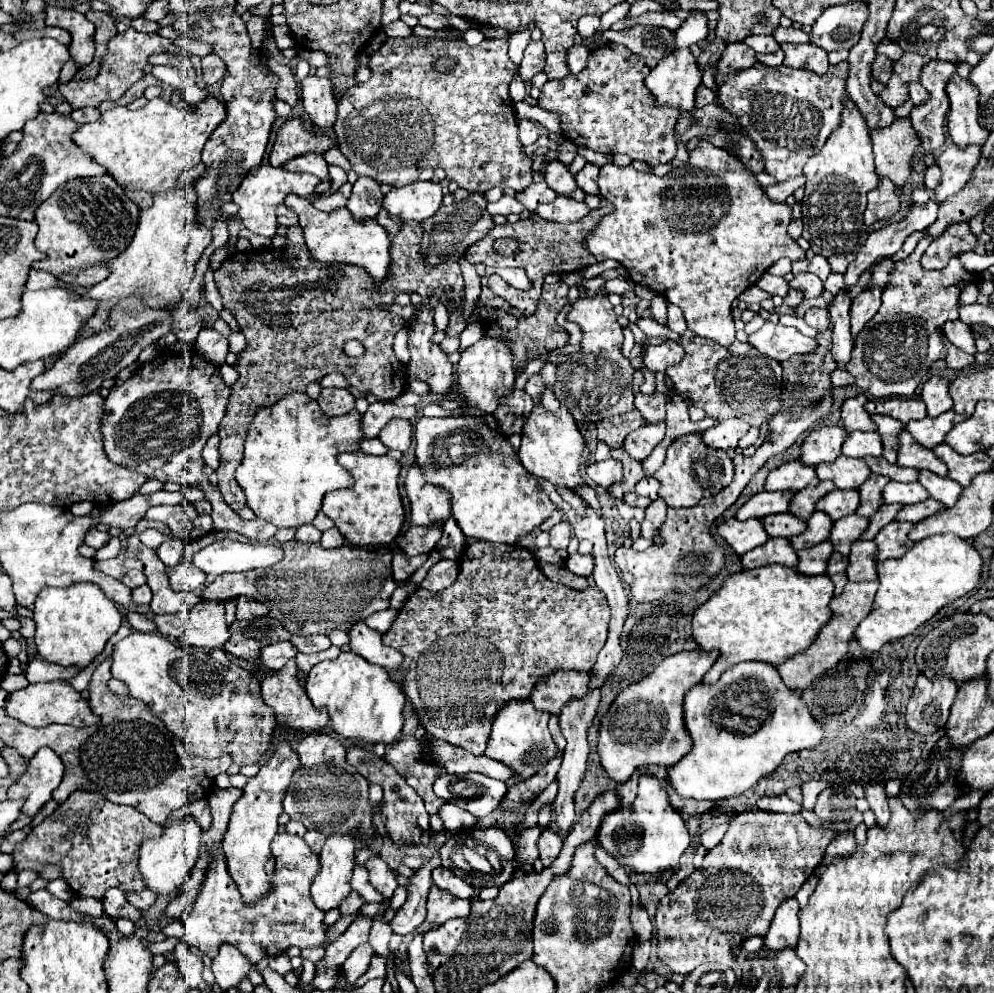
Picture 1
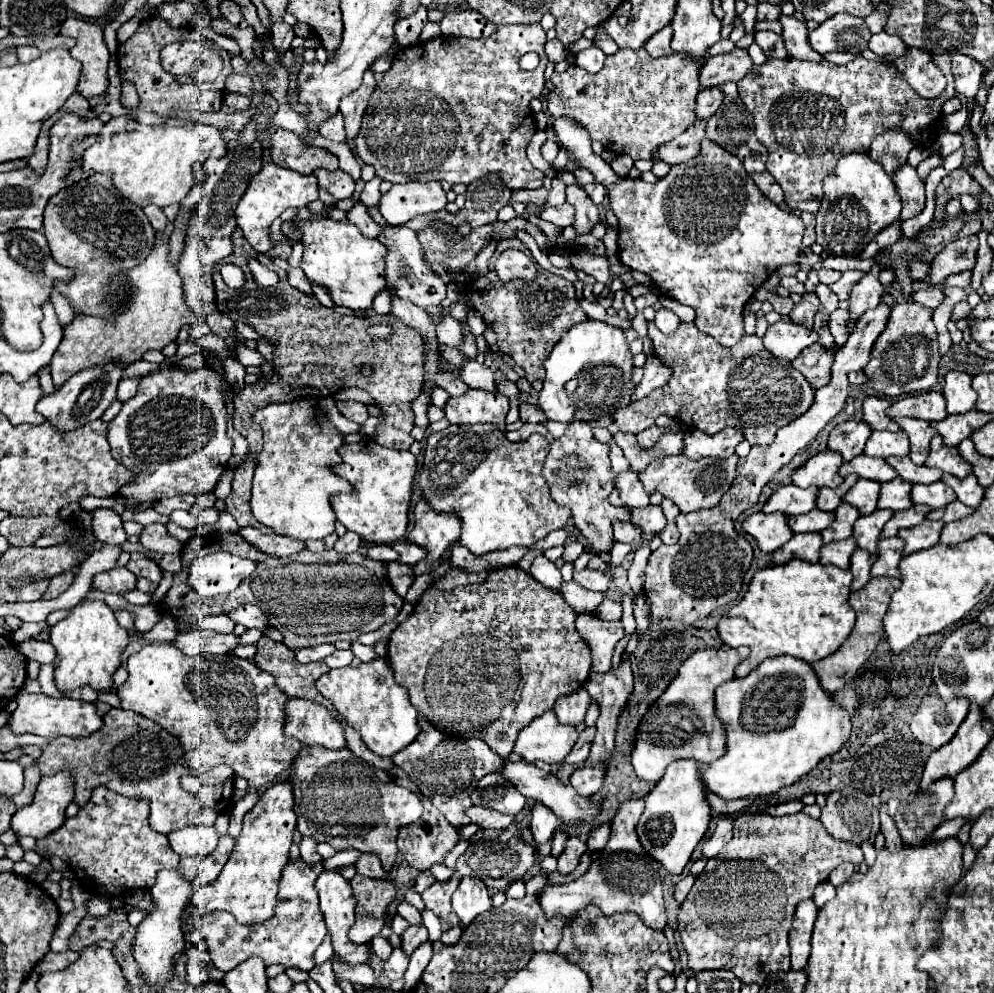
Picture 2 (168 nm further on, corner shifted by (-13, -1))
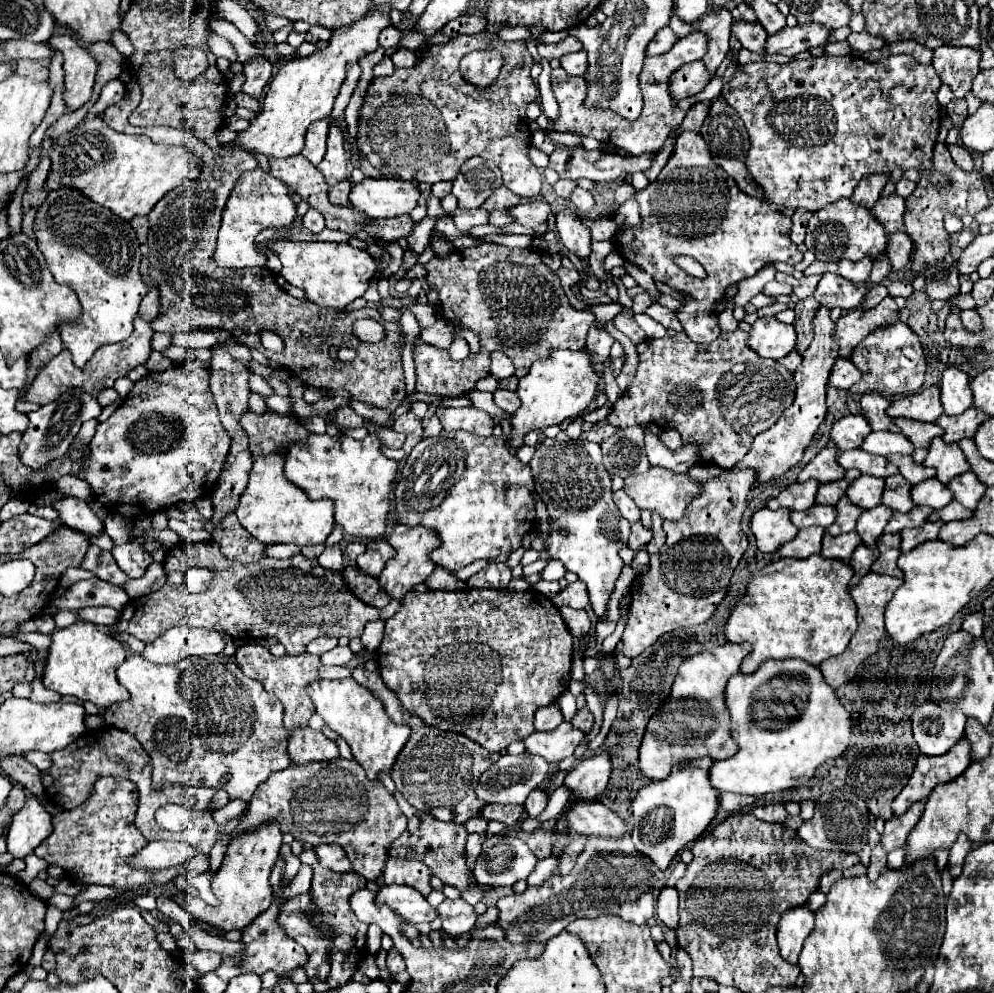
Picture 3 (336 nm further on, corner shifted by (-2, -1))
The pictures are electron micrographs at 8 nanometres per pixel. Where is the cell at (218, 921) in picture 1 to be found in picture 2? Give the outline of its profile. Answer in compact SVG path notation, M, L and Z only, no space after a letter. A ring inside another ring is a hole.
M304 861L290 862L285 865L279 883L276 915L260 925L242 925L228 913L210 913L198 921L204 939L210 949L210 957L220 971L232 971L244 959L256 955L266 965L280 963L300 971L312 971L314 951L326 937L326 923L318 907L318 895L314 881L322 871L322 863L308 865Z

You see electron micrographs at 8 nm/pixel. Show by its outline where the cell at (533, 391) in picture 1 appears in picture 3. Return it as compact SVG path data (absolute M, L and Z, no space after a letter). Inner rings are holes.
M583 347L577 351L557 349L533 363L529 373L523 379L519 379L519 387L517 387L521 407L511 419L513 431L507 437L513 447L523 445L525 433L537 431L549 425L557 425L565 417L579 417L581 413L585 413L585 409L589 409L589 405L597 397L597 385L599 385L599 373L595 371L593 359L595 359L595 353Z

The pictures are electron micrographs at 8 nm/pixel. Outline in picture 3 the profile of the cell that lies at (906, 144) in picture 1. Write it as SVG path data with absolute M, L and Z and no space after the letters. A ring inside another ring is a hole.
M895 191L887 197L879 197L879 201L873 205L873 211L877 213L877 219L881 219L881 223L885 223L885 231L889 231L889 233L903 231L905 209L907 209L905 197L897 195Z

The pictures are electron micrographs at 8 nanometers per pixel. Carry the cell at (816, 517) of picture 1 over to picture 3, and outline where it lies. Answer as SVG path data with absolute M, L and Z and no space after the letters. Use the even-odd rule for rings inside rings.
M843 497L837 505L837 519L833 521L833 525L829 525L829 529L825 529L829 535L841 535L841 533L847 533L847 531L853 531L855 529L855 521L859 519L859 515L863 513L861 507L849 503L847 497Z

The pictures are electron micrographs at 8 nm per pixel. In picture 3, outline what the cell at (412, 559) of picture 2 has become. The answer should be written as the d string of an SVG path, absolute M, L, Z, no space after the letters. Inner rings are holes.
M373 539L367 543L367 551L357 557L357 567L361 571L377 577L383 571L385 563L389 559L393 559L395 553L397 551L393 551L393 547L385 539Z

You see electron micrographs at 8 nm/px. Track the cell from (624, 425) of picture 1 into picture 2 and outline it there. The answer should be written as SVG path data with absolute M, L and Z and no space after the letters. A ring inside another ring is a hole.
M648 323L648 337L654 343L654 355L672 369L672 377L648 397L614 413L614 423L620 431L640 433L652 427L656 417L666 413L706 435L718 433L724 427L736 427L750 445L768 445L784 423L804 415L812 405L814 389L804 375L790 361L776 359L768 353L756 335L744 333L734 347L720 347L712 337L700 333L694 323L682 323L668 335L660 333L654 323Z

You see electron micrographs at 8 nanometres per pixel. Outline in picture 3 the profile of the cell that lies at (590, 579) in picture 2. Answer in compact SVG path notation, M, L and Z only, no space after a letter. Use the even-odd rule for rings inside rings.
M575 581L575 583L569 583L565 589L561 589L561 593L555 595L551 601L553 601L553 605L557 605L557 607L569 605L569 607L581 609L581 607L587 607L587 605L589 605L589 595L587 595L587 591L585 591L585 583Z

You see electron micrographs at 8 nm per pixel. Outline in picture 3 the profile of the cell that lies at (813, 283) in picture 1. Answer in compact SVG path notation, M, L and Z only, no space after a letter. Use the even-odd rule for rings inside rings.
M821 305L813 319L815 339L803 351L803 361L797 367L797 371L793 373L795 381L797 381L797 393L795 393L793 405L789 409L785 409L785 415L781 415L781 419L773 427L769 427L767 431L763 431L755 437L755 441L749 449L749 455L745 455L745 459L741 459L737 463L737 467L757 467L757 471L761 471L761 475L757 477L759 481L779 477L785 471L789 471L793 465L797 465L803 457L805 447L811 443L817 427L821 425L821 421L825 417L825 411L827 411L825 409L825 385L827 385L827 379L829 379L831 369L837 359L837 343L833 343L831 329L833 329L833 321L829 317L829 309L825 305Z

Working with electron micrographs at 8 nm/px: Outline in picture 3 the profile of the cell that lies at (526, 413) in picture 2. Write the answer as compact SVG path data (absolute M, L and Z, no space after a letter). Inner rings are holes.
M497 389L495 393L493 393L493 399L495 399L495 403L497 403L497 407L501 407L501 409L505 409L507 413L515 413L521 405L521 401L519 401L519 397L513 393L513 391L507 391L507 389Z

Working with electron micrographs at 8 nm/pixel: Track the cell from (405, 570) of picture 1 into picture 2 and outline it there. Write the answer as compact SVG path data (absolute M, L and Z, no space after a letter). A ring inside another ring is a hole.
M386 563L386 575L388 575L388 581L392 583L392 589L396 591L396 595L404 597L408 587L412 585L414 577L412 577L412 565L402 565L402 563Z

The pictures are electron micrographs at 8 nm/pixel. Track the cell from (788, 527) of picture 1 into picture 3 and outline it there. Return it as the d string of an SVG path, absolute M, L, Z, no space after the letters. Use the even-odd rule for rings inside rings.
M813 505L807 511L791 511L791 523L797 529L805 529L811 525L829 527L835 521L835 507L831 505Z

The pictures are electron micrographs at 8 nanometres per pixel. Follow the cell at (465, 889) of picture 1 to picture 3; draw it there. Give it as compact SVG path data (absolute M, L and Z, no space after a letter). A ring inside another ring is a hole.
M445 899L439 907L437 907L441 919L443 919L443 931L449 937L457 937L457 935L467 935L475 921L477 921L477 913L473 911L473 907L465 901L465 899Z

